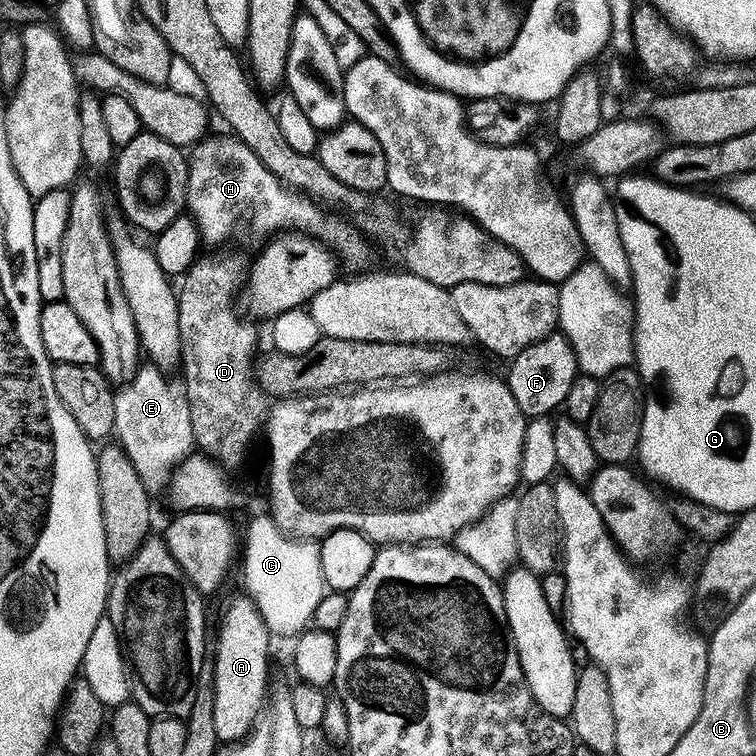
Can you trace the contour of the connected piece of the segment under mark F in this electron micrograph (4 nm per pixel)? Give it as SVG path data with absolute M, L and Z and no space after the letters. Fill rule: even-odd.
M553 334L534 342L534 346L526 346L522 354L518 354L507 365L506 383L510 394L514 394L514 402L518 402L518 410L526 418L544 418L561 407L570 390L570 382L578 375L576 355L570 342L563 334Z

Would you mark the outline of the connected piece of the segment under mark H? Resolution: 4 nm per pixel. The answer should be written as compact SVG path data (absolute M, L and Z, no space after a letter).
M209 135L195 145L191 152L192 157L188 160L186 212L195 222L205 245L226 243L231 238L232 231L244 219L248 219L253 230L263 238L289 230L308 233L323 241L341 261L344 259L350 267L356 268L352 270L365 267L363 264L368 260L369 241L362 235L361 229L355 223L325 210L312 197L285 186L266 166L262 166L258 154L254 154L250 146L243 144L235 136Z

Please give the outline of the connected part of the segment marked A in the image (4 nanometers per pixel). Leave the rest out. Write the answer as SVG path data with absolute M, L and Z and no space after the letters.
M244 594L230 601L216 632L216 657L211 661L214 666L214 727L220 742L244 740L262 715L270 692L268 640L270 633L266 622L262 622L262 614L258 614L258 606Z

